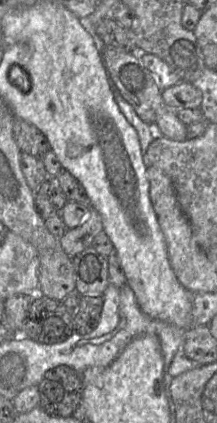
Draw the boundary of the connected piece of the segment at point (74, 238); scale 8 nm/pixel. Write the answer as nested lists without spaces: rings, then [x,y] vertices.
[[[90,208],[89,215],[74,229],[67,229],[59,238],[64,252],[71,258],[91,247],[93,239],[103,231],[102,218],[100,214]]]

